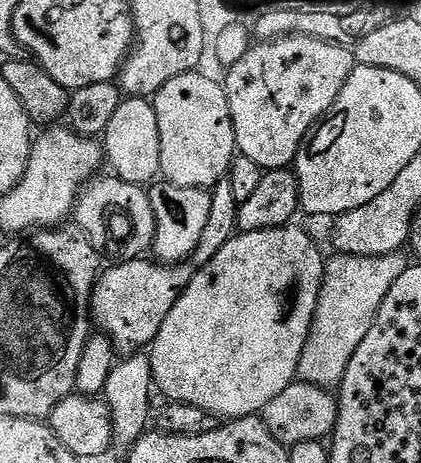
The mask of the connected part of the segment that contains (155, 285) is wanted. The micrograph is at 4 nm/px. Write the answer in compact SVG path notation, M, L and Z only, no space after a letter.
M155 259L147 260L120 261L107 267L111 269L104 268L91 293L94 324L110 337L116 350L127 355L150 346L157 331L161 331L161 323L165 323L165 315L173 311L177 299L193 276L190 264L179 263L172 267Z

